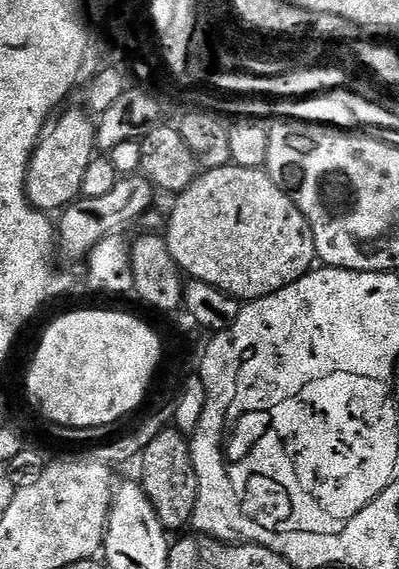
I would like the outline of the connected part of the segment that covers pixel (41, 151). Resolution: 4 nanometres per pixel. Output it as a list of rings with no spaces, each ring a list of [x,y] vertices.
[[[67,112],[57,120],[39,137],[39,144],[32,155],[27,174],[29,202],[39,211],[48,214],[58,213],[68,204],[80,199],[85,170],[89,170],[89,162],[97,156],[97,124],[94,119],[91,121],[83,112]]]

